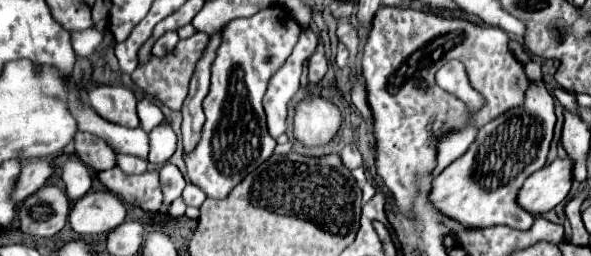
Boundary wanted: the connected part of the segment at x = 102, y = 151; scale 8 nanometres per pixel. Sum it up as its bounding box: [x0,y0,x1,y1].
[75,133,115,171]

